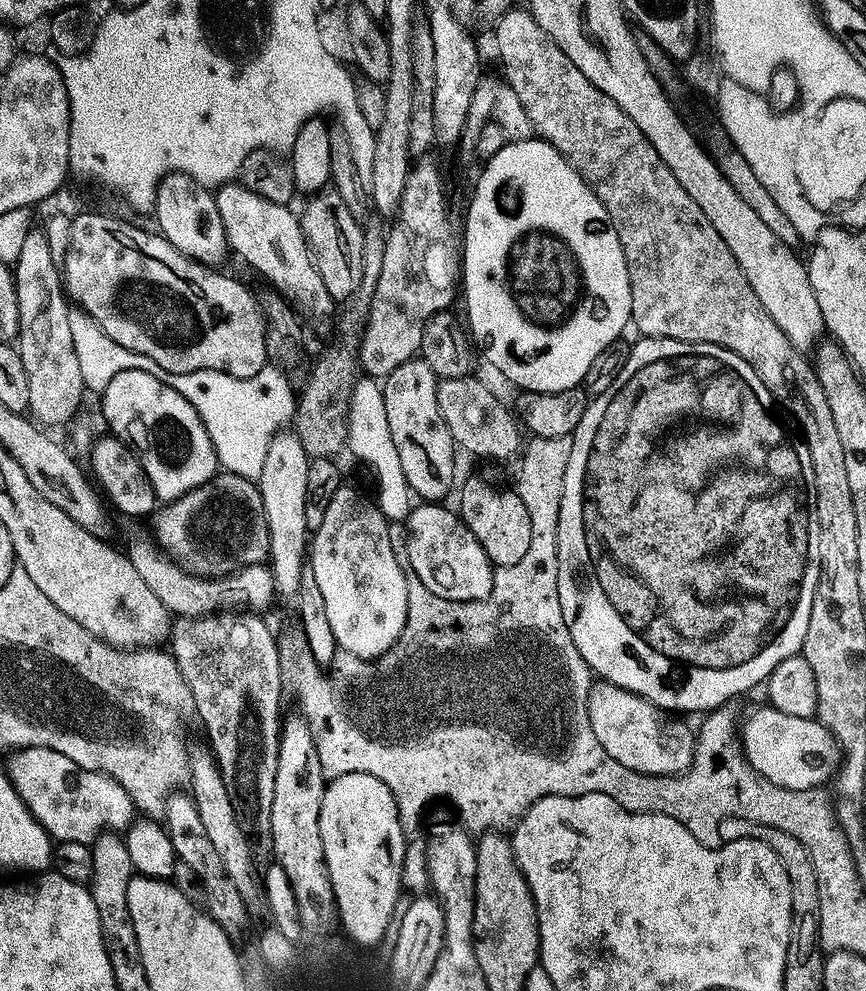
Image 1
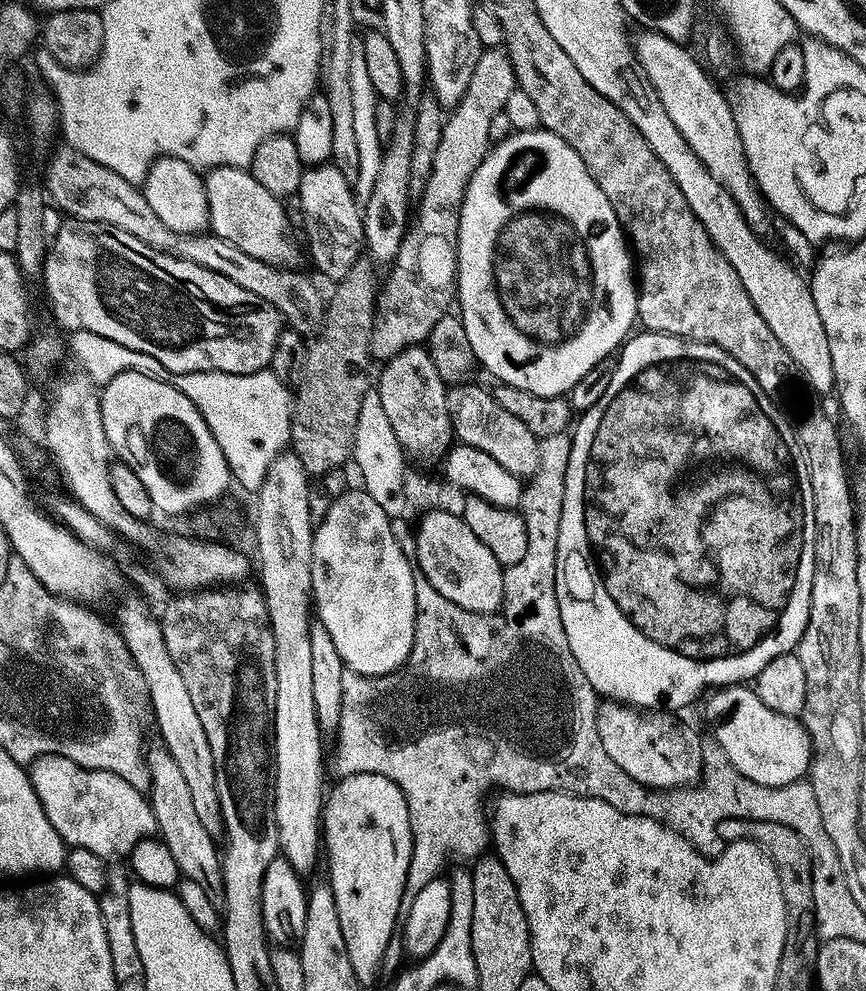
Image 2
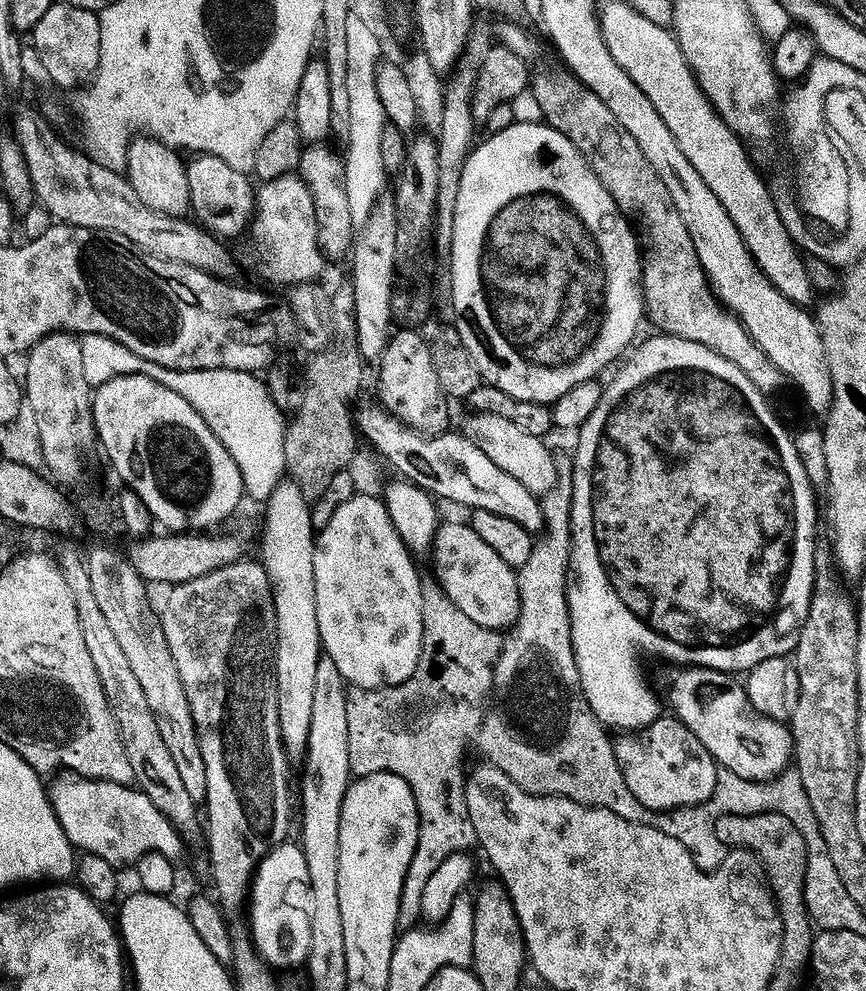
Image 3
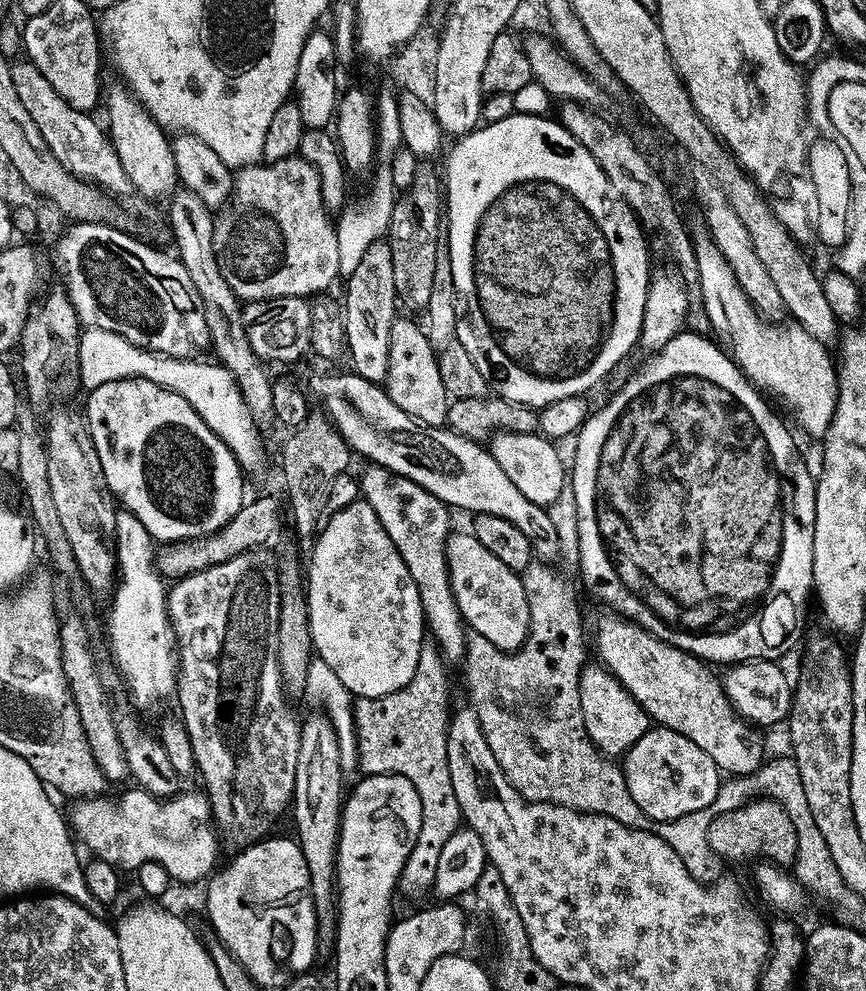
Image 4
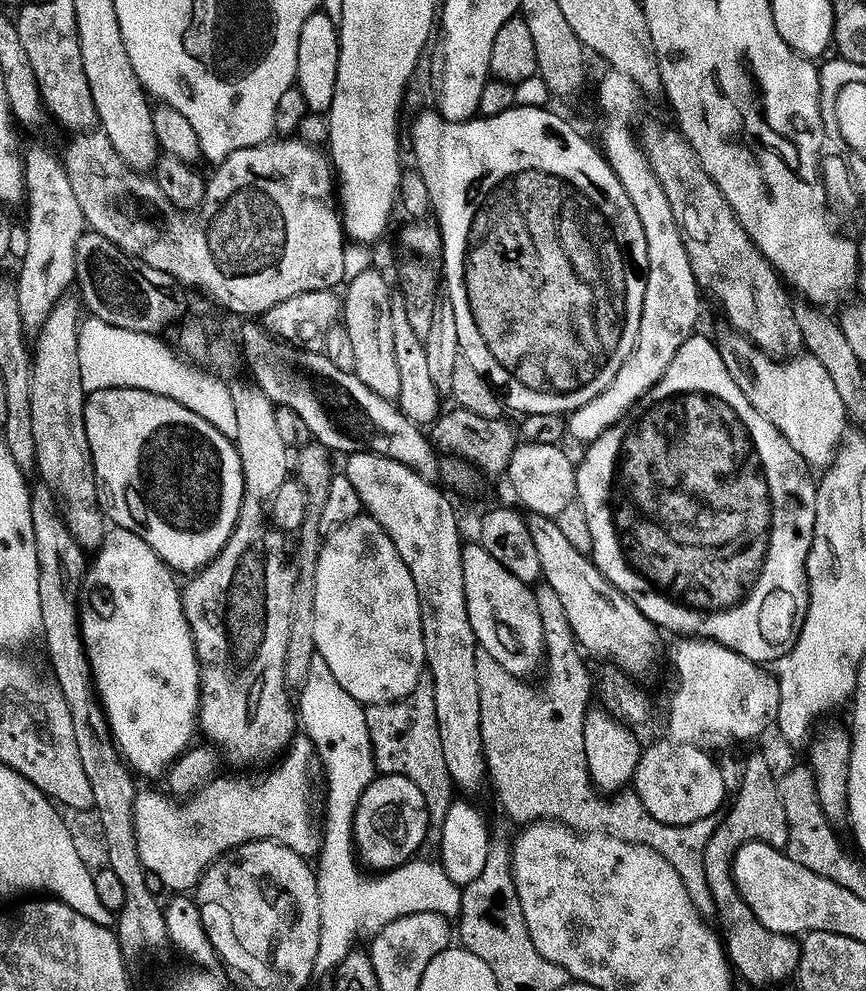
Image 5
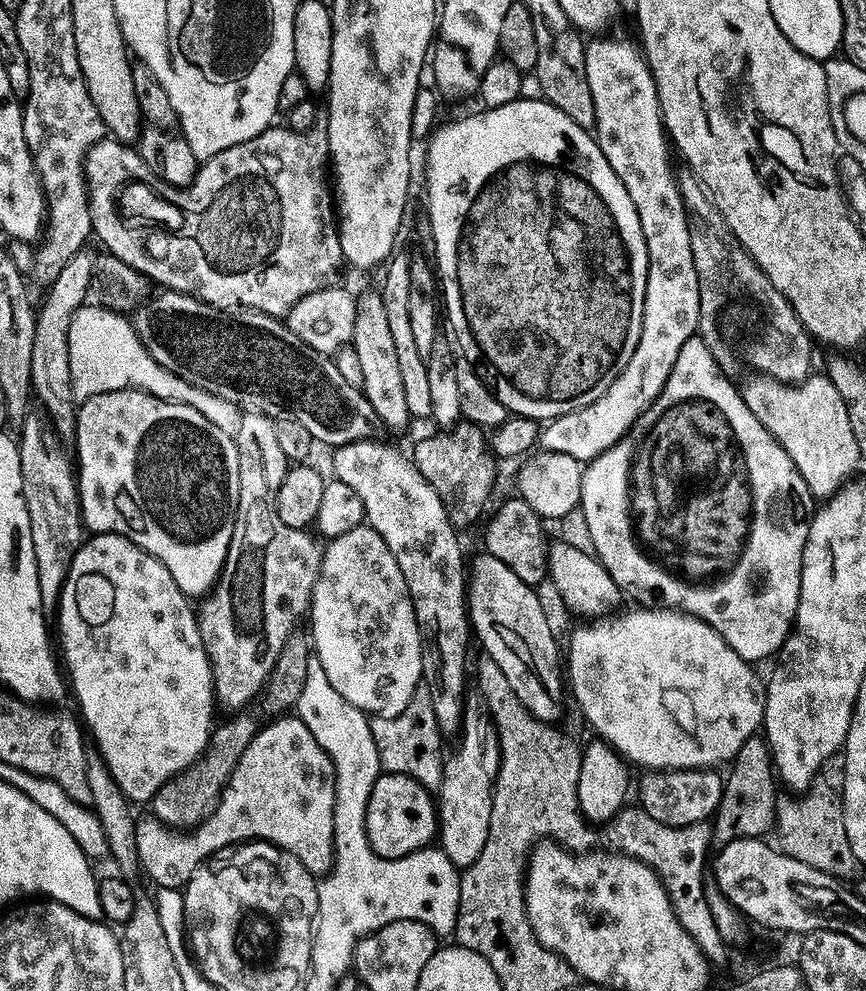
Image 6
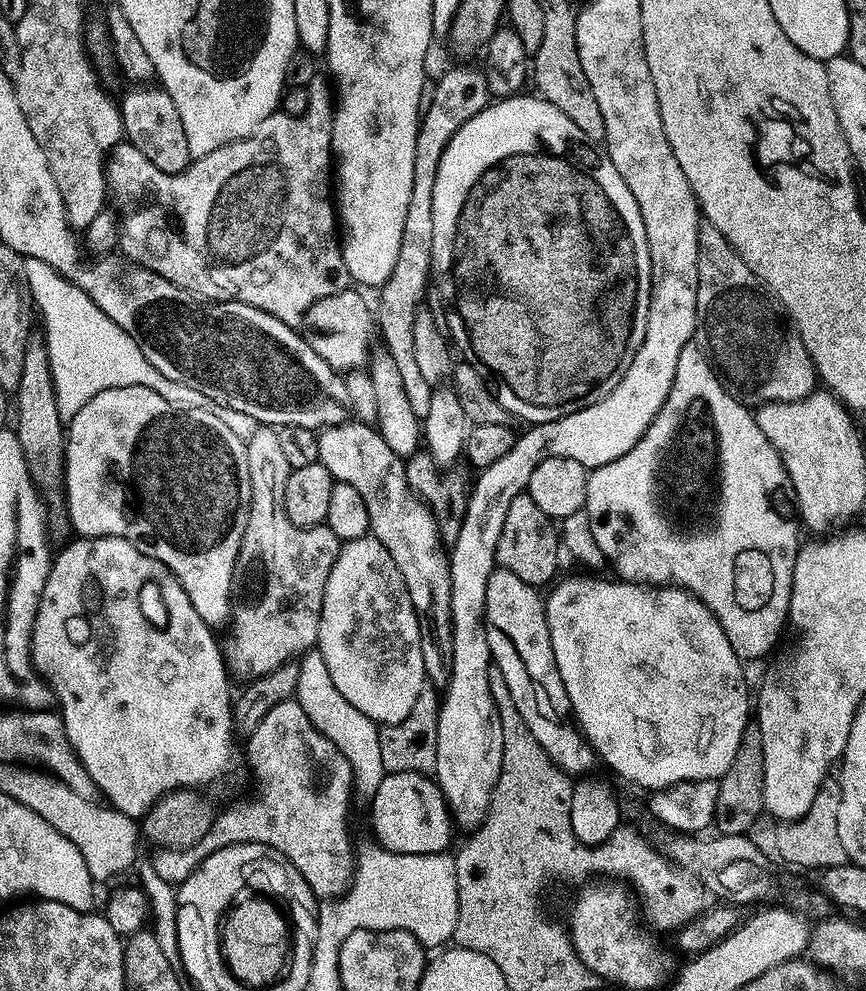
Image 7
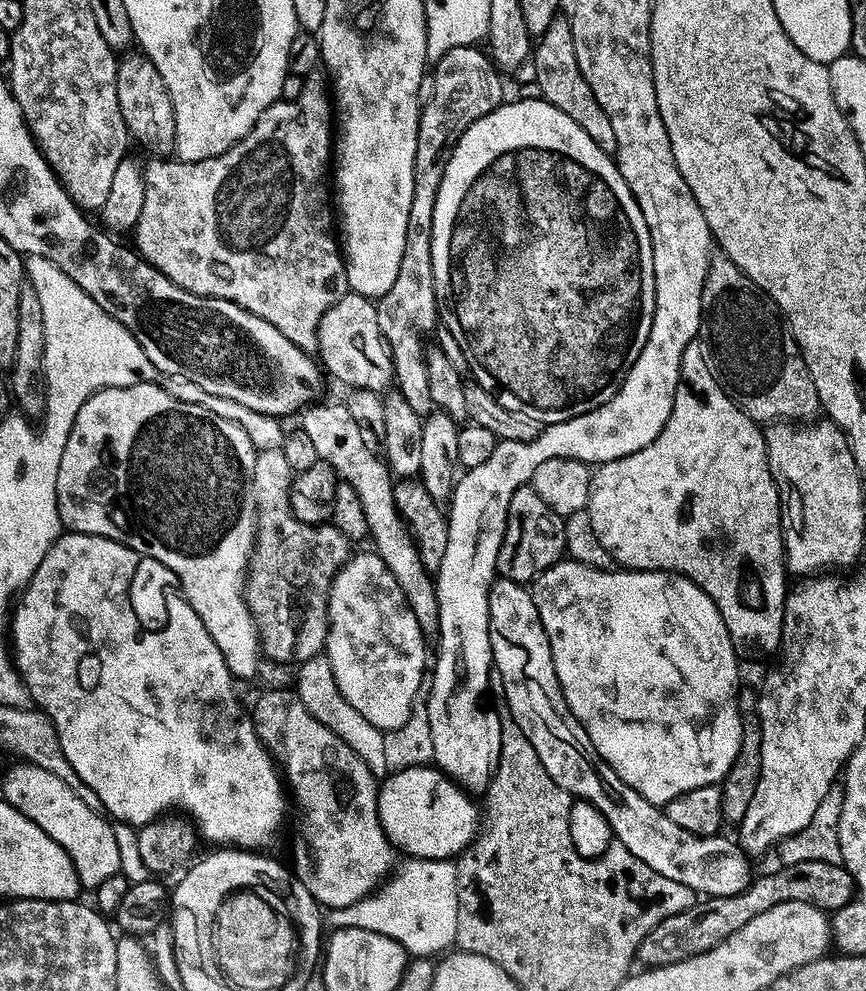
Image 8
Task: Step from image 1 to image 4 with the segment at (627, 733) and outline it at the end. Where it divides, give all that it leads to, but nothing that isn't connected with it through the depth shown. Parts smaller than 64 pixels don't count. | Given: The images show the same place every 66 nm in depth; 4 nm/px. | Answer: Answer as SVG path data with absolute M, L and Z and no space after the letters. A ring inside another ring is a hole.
M663 726L649 727L647 732L630 746L630 750L622 757L622 771L624 781L634 797L634 802L638 802L638 810L648 816L649 821L659 822L661 820L677 820L686 814L694 814L698 810L706 810L714 798L718 798L718 790L722 783L722 773L719 766L702 750L702 746L694 746L690 738L686 738L681 732L675 732Z

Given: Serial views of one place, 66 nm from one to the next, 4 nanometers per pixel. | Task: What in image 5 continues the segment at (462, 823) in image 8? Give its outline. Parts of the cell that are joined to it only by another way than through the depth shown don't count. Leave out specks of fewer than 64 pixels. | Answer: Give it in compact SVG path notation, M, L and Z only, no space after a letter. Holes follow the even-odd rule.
M380 774L370 782L370 786L366 786L362 798L358 798L352 836L356 839L359 859L369 869L387 870L411 861L408 859L419 850L428 828L428 807L422 790L418 790L418 786L405 776Z

